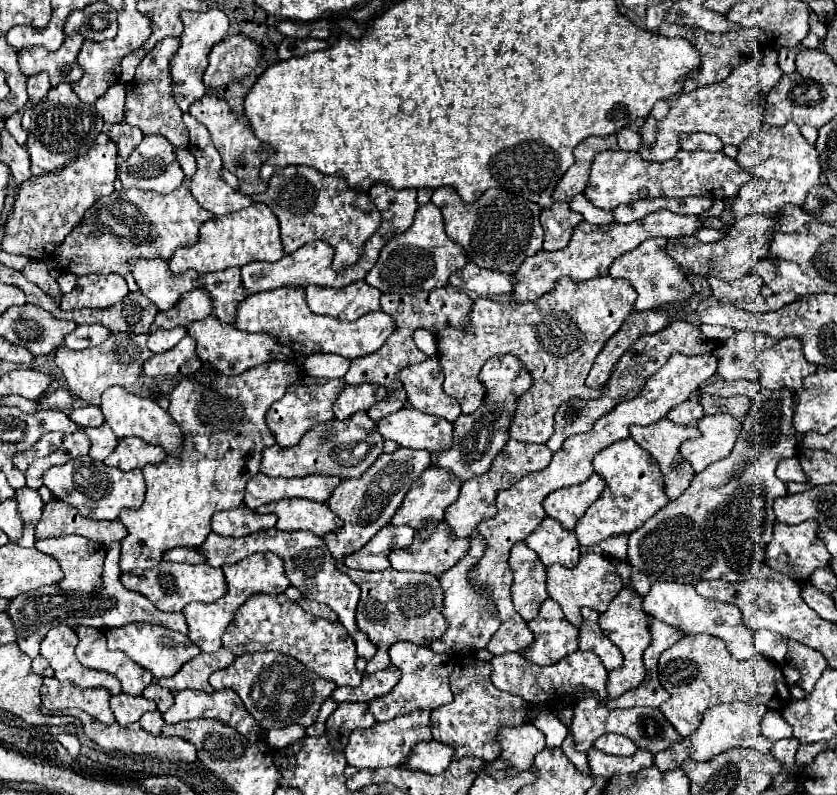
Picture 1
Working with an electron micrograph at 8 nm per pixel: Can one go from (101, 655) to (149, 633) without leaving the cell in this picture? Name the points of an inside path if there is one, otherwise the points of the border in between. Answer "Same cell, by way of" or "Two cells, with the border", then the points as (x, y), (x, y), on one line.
Two cells, with the border (104, 629), (107, 648), (114, 651), (120, 650), (127, 654), (140, 667), (151, 672), (155, 680)

